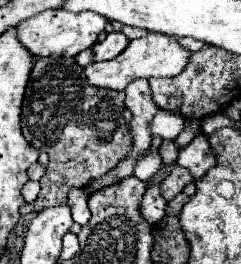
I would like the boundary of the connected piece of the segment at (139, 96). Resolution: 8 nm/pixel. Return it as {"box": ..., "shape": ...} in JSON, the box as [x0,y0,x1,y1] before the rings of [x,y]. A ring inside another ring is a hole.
{"box":[125,80,159,154],"shape":[[[133,80],[125,88],[125,94],[127,94],[125,106],[133,112],[133,120],[129,122],[129,128],[133,134],[133,154],[137,154],[151,146],[153,136],[149,132],[149,122],[159,108],[155,108],[155,104],[151,100],[147,80]]]}

